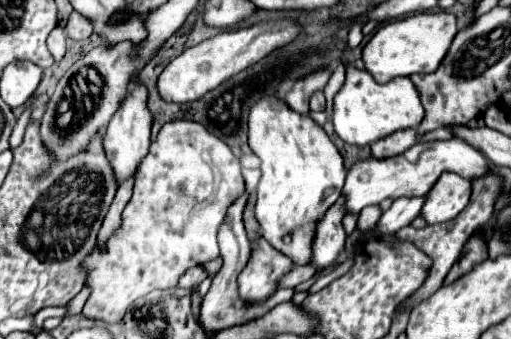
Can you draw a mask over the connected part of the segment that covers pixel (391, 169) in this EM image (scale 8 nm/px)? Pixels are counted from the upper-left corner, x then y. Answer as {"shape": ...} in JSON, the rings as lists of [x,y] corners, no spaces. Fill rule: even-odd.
{"shape":[[[462,138],[452,140],[434,140],[434,142],[416,142],[404,156],[392,156],[386,160],[360,160],[356,162],[346,176],[346,184],[342,194],[346,196],[348,212],[360,212],[370,204],[380,204],[384,198],[400,198],[400,196],[426,196],[430,188],[436,184],[438,176],[444,172],[454,172],[466,180],[474,180],[484,176],[490,170],[488,160],[482,152],[470,146]]]}

